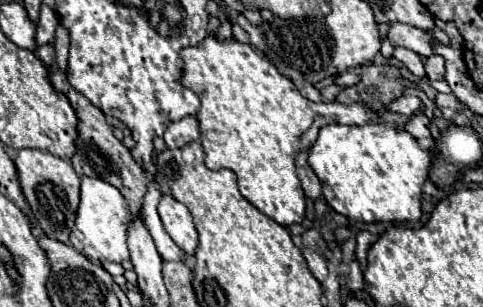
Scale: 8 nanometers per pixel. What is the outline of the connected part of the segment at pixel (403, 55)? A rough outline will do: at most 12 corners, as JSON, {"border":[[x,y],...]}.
{"border":[[393,47],[399,59],[413,75],[425,77],[423,61],[417,53]]}

